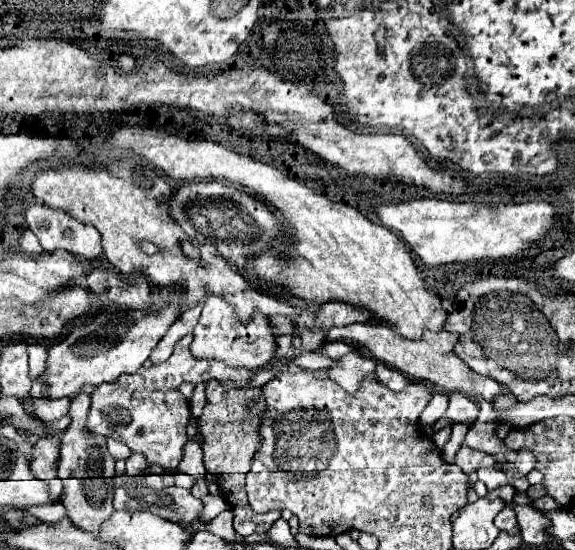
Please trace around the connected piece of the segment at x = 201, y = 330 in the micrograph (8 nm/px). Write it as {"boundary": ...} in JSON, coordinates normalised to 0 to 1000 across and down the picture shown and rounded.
{"boundary":[[[365,536],[355,547],[355,562],[344,591],[337,595],[337,616],[330,638],[341,653],[376,653],[376,656],[390,656],[400,667],[424,667],[431,675],[445,675],[449,667],[466,664],[477,649],[480,613],[473,609],[473,598],[477,595],[470,591],[470,584],[452,569],[442,569],[435,587],[428,591],[417,587],[393,544]]]}

